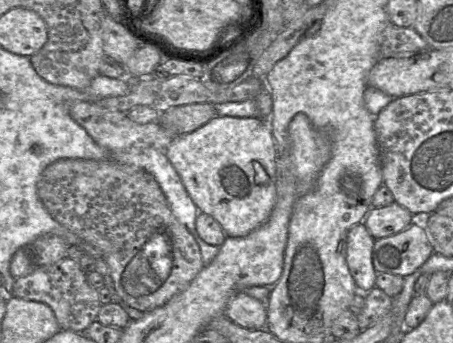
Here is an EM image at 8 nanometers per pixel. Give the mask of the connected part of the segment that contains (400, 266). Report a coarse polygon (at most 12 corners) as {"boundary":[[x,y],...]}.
{"boundary":[[412,223],[376,239],[376,273],[405,277],[433,252]]}

